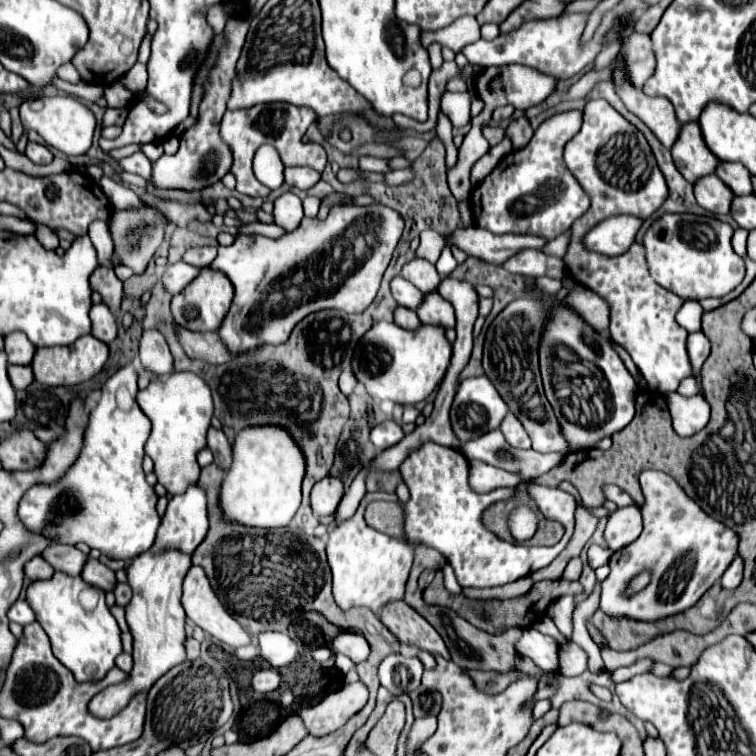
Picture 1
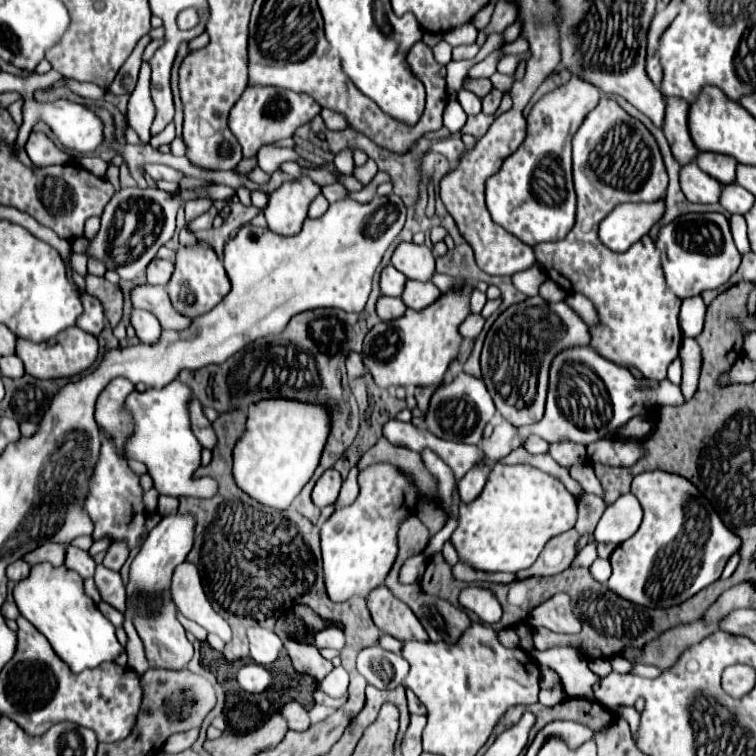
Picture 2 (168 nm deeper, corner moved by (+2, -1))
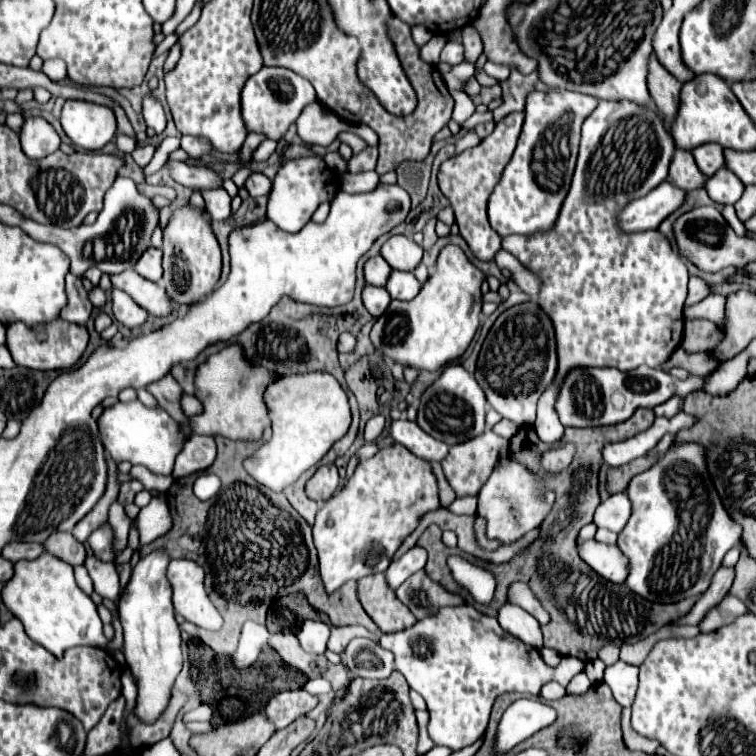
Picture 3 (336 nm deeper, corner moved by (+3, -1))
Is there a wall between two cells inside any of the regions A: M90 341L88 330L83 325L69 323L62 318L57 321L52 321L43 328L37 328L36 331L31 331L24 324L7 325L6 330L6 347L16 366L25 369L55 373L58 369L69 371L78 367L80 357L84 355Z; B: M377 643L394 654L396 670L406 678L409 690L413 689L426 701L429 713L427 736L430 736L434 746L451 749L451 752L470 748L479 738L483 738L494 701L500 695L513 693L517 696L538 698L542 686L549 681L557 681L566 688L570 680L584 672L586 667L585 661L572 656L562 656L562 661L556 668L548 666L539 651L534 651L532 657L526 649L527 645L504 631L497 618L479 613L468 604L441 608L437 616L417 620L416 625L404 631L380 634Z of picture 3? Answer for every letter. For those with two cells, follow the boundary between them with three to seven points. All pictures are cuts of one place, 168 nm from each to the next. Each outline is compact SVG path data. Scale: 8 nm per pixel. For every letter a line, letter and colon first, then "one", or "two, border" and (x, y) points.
A: one
B: one

